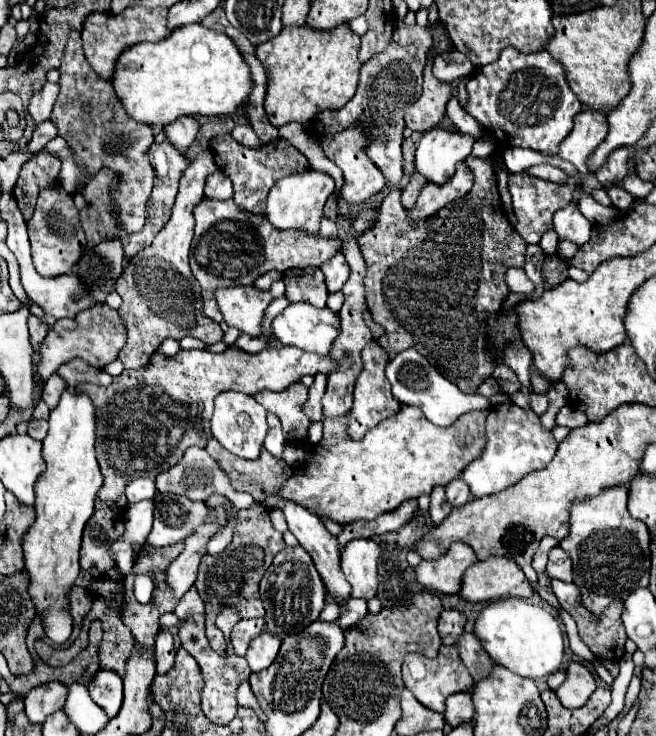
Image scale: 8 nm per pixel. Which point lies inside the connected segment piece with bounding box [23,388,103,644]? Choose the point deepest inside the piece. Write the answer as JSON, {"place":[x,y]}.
{"place":[66,491]}

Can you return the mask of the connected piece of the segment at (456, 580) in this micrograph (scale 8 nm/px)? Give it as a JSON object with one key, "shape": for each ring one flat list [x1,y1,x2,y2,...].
{"shape":[[457,542,441,558,421,560,421,564,415,568,417,582,427,590,457,594,461,588,461,574,475,560,477,556,473,548,469,548,465,542]]}

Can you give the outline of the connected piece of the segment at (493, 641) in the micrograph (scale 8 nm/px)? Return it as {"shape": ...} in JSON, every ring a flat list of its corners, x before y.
{"shape":[[505,598,491,602,479,612,475,634,481,638,483,648,495,664,509,668,525,678,547,678,563,666,565,638,559,620,545,608,529,604,519,598]]}

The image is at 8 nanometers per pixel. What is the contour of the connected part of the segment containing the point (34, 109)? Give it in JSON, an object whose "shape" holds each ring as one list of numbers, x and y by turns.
{"shape":[[47,82,43,86,41,92,37,92,33,98,31,98,31,104,29,104,29,112,31,116,35,118,37,124,45,122,51,118,51,112,53,112,53,106,57,102,57,96,59,96,59,84,53,84,53,82]]}

